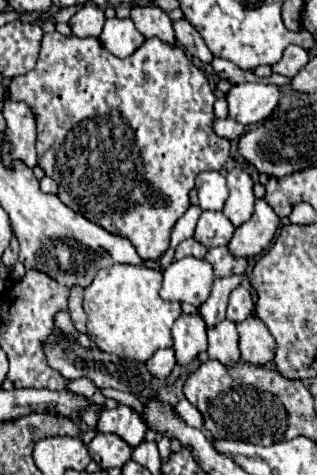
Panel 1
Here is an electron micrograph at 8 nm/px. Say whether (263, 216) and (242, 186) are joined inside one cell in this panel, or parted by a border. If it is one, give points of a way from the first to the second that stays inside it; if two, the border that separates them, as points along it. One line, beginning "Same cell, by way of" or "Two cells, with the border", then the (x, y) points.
Two cells, with the border (236, 229), (251, 219), (256, 199)

